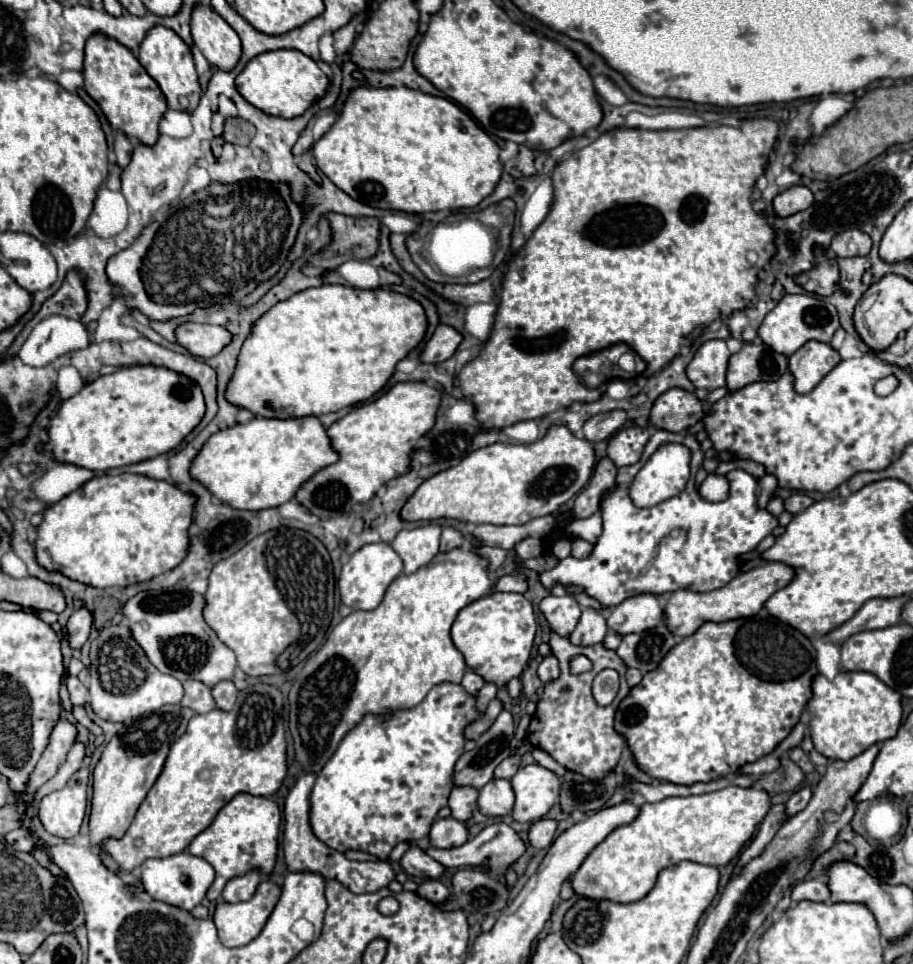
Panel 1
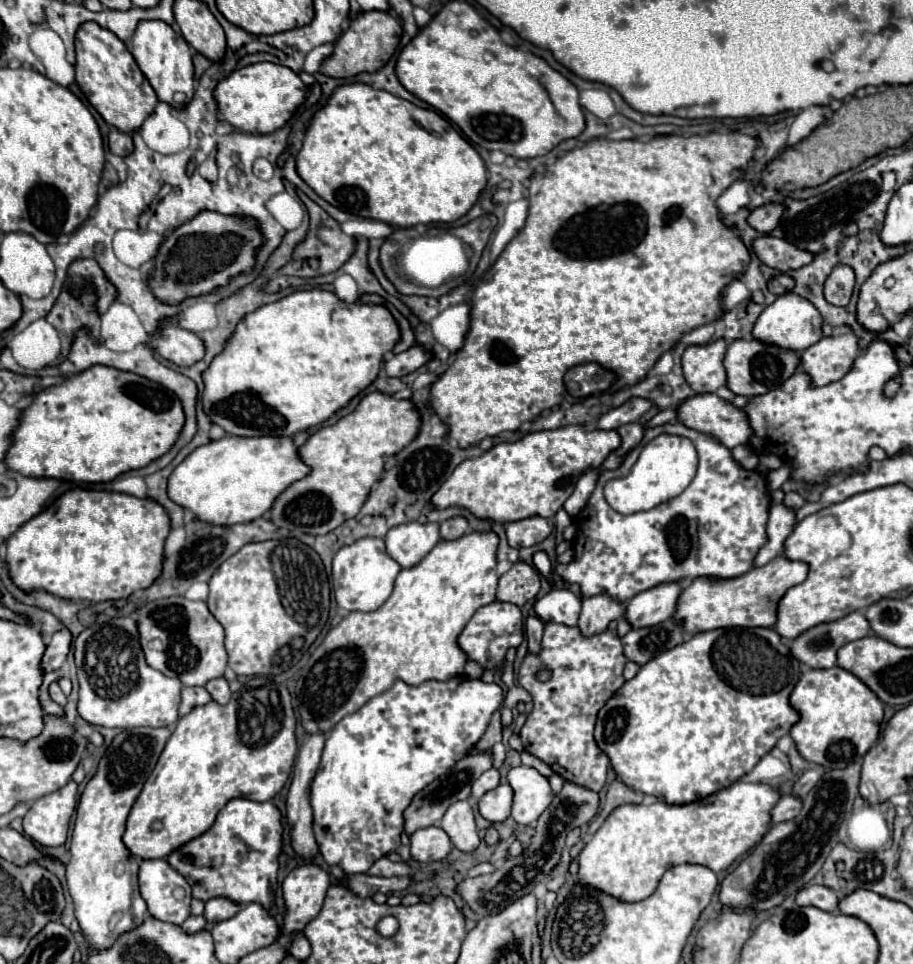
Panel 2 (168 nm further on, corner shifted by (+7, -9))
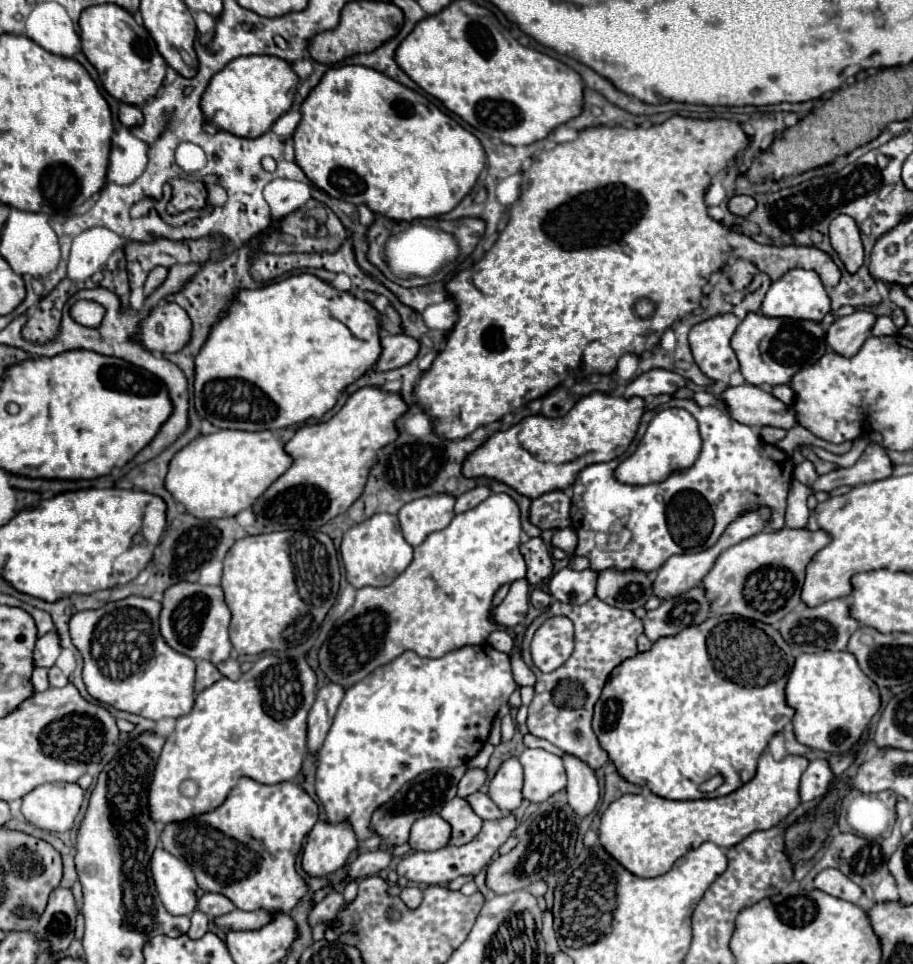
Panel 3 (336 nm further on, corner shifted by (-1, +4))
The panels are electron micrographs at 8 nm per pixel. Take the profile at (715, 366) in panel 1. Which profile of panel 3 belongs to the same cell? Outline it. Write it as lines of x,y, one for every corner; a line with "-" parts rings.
721,313
691,327
689,345
693,359
707,377
729,383
731,373
739,369
735,351
729,345
739,323
741,319
733,313

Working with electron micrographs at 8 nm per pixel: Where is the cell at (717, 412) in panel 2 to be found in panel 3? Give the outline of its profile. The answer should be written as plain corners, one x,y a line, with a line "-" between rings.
745,383
739,387
729,387
721,395
721,401
725,403
733,419
751,427
771,425
771,427
791,429
799,425
793,405
785,405
769,391
759,389
755,385

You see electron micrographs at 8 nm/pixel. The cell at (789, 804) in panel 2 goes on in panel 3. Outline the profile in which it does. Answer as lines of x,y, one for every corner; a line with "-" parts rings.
815,759
809,763
801,777
801,799
811,801
827,793
827,787
835,779
833,769
827,765
827,759

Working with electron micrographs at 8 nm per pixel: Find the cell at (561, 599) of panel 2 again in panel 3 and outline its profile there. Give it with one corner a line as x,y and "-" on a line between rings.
561,569
557,571
551,581
549,589
551,595
561,601
561,603
571,603
571,605
581,605
595,597
595,585
597,585
597,573
593,569

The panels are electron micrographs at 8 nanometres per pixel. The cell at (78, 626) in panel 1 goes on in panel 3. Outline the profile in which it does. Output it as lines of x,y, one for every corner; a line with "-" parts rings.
51,631
51,633
37,639
35,649
33,649
33,665
37,665
37,667
53,667
59,653
61,653
59,637
57,637
55,631

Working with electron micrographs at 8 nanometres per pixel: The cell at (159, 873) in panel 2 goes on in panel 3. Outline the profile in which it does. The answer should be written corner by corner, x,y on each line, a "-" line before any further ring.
157,847
151,857
151,873
157,893
171,915
191,915
197,909
195,875
185,863

